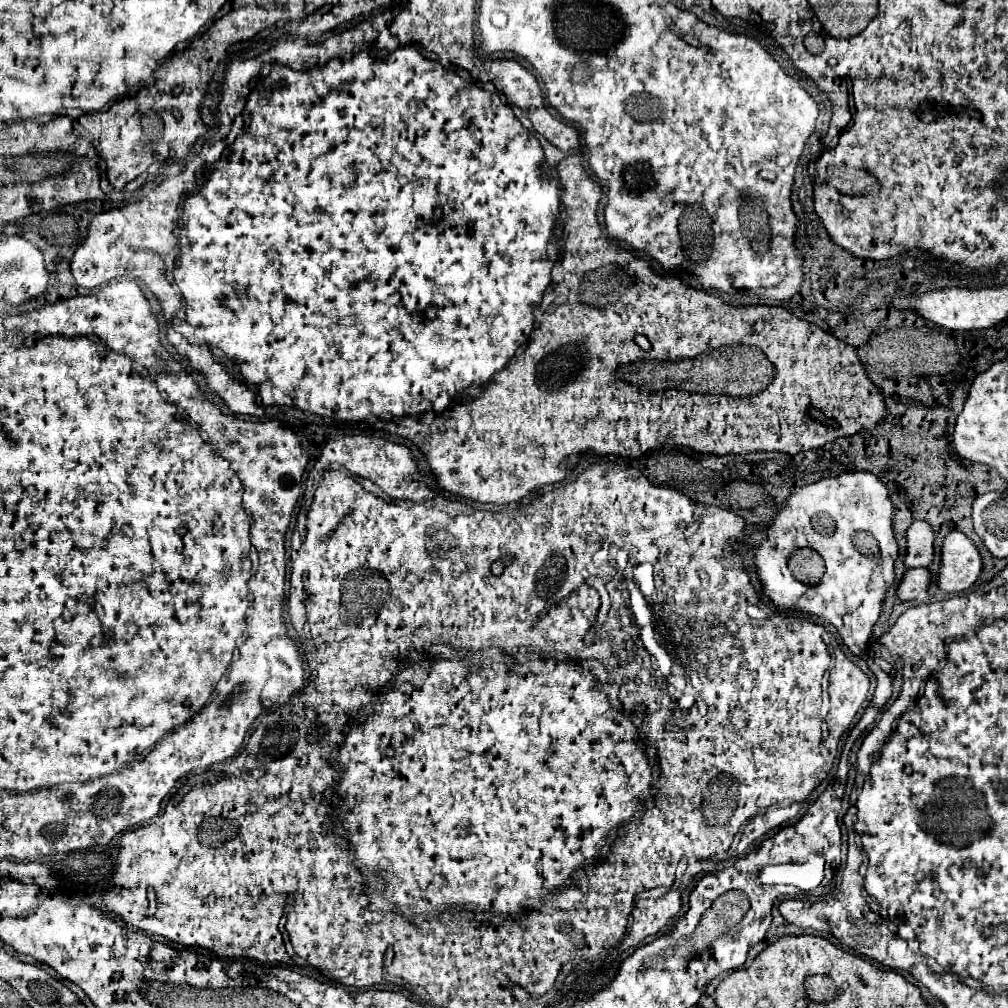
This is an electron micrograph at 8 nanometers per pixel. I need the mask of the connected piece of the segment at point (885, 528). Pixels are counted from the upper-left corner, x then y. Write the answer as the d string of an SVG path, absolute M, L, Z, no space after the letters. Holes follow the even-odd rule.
M852 471L822 479L812 485L796 487L780 513L774 515L772 525L748 539L748 543L754 547L762 587L768 589L768 597L778 609L806 611L830 621L838 629L844 645L854 655L864 655L872 637L872 627L878 623L884 611L888 583L884 581L882 571L894 571L894 561L898 557L898 541L894 537L892 519L894 505L890 501L890 493L886 485L872 473ZM856 531L866 531L880 543L880 557L872 559L856 551L852 543Z

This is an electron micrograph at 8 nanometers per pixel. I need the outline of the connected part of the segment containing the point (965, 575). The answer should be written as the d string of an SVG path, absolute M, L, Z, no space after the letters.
M952 531L942 545L942 567L938 587L946 593L962 593L974 585L982 571L982 557L972 539Z

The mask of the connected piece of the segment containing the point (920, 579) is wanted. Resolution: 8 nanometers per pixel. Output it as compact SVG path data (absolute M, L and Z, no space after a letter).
M908 569L900 587L898 587L898 597L902 601L916 599L920 591L928 589L930 581L932 581L932 573L928 569Z

